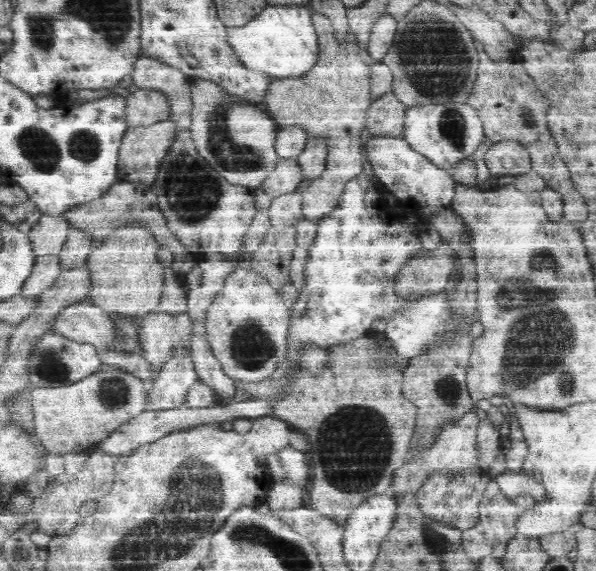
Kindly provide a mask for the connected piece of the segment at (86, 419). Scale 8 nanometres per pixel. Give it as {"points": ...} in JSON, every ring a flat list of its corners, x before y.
{"points":[[103,363,98,371,94,371,85,379,76,383,60,386,52,389,33,389,31,402,33,414,33,425,36,434,48,445,48,449,56,455,66,451,84,452,89,454,97,449,104,439,108,439,120,425,128,423,130,419,138,417,145,412,147,393,150,386,140,380,131,372,122,367]]}

